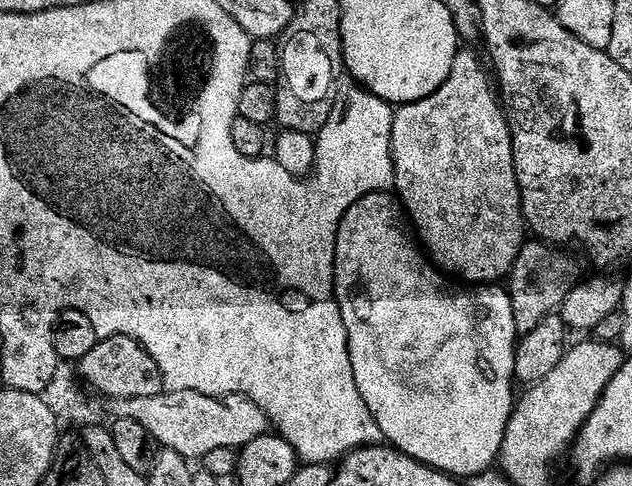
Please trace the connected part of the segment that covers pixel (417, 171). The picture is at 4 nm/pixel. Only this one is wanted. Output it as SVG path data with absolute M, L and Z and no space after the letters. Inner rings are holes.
M459 48L448 79L436 92L395 112L392 123L394 189L405 216L412 222L417 240L439 270L455 273L466 283L498 283L516 263L528 226L522 216L522 188L514 170L510 122L506 120L506 111L487 66L484 61L482 66L481 59L470 49L473 48Z

